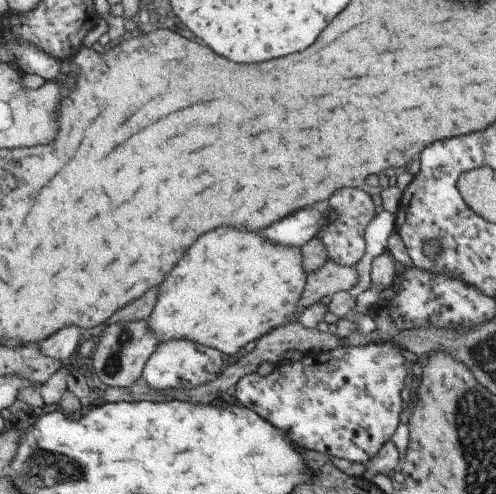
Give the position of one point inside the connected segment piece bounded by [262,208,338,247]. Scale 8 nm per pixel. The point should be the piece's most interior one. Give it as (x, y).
(296, 230)

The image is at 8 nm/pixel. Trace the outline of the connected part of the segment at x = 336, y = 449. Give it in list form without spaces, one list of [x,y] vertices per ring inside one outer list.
[[[377,341],[369,342],[360,347],[336,347],[334,350],[316,352],[316,354],[305,354],[303,358],[297,362],[282,360],[275,365],[272,374],[268,374],[268,376],[260,376],[257,371],[243,376],[235,384],[236,398],[242,406],[253,410],[258,416],[264,418],[264,420],[268,420],[272,426],[276,426],[276,430],[280,430],[282,434],[286,434],[288,438],[290,438],[292,442],[296,442],[298,446],[320,454],[325,454],[328,457],[358,462],[358,464],[367,464],[371,458],[374,458],[378,452],[380,452],[384,444],[390,440],[392,434],[394,434],[394,431],[398,428],[398,424],[400,424],[400,414],[407,408],[402,400],[402,388],[404,378],[410,374],[410,371],[408,368],[409,363],[401,353],[403,349],[406,350],[406,348],[399,345],[393,345],[392,342]]]

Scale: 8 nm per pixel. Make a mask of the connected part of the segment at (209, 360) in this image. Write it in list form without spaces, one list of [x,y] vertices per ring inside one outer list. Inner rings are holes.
[[[172,338],[156,347],[154,354],[146,362],[141,378],[154,390],[186,390],[212,382],[221,374],[223,360],[224,354],[216,348],[196,344],[188,338]]]

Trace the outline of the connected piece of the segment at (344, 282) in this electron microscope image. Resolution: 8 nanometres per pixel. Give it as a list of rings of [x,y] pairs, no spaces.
[[[328,259],[322,267],[307,274],[307,284],[300,296],[297,312],[304,312],[324,296],[337,292],[356,292],[358,278],[356,265],[336,264]]]

